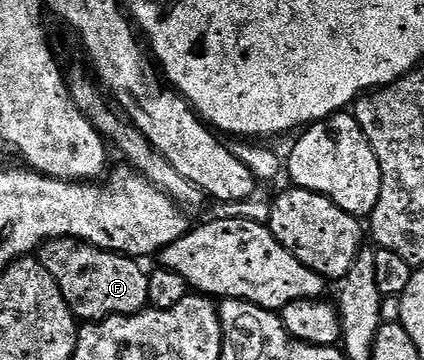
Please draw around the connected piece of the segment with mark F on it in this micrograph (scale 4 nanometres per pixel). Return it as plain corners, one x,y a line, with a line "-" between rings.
57,238
39,247
38,260
54,276
73,314
85,323
95,324
115,314
137,314
148,306
149,271
127,254
99,250
78,238

